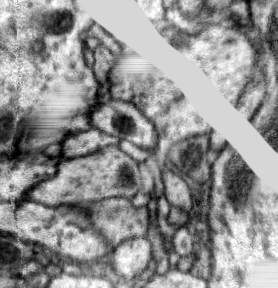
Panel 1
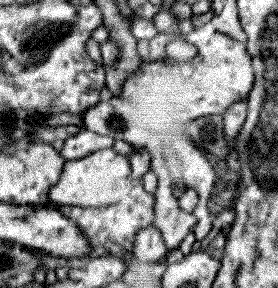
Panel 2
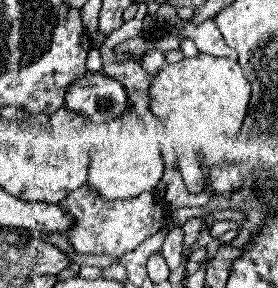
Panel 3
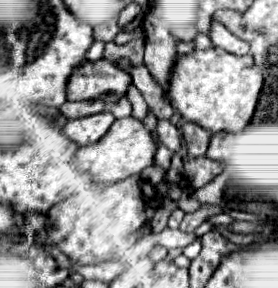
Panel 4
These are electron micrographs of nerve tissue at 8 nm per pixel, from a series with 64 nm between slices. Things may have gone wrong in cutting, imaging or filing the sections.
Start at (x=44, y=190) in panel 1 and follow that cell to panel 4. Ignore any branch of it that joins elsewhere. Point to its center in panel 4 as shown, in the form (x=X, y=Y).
(x=128, y=148)

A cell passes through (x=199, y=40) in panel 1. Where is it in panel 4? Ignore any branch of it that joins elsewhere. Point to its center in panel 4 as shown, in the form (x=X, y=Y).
(x=223, y=92)

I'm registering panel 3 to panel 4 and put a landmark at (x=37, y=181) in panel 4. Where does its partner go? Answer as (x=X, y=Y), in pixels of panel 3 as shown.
(x=41, y=177)

